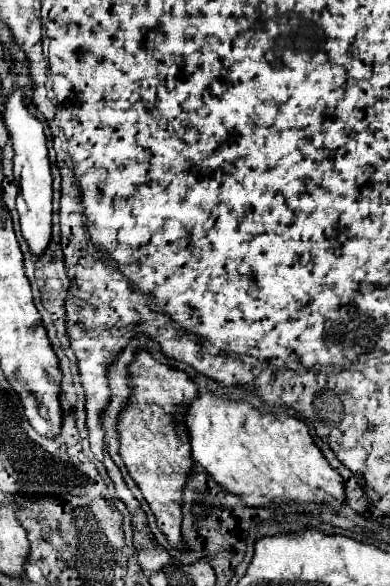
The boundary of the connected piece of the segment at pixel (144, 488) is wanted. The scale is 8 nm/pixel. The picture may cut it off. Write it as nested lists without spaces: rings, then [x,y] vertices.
[[[137,350],[133,362],[129,364],[129,386],[131,398],[127,406],[119,412],[117,420],[117,440],[119,456],[125,462],[129,476],[139,486],[143,498],[151,506],[157,518],[157,528],[167,536],[175,548],[181,544],[181,490],[185,478],[193,468],[191,446],[187,440],[187,430],[183,426],[183,412],[197,396],[193,380],[167,364],[157,362],[147,350]]]

